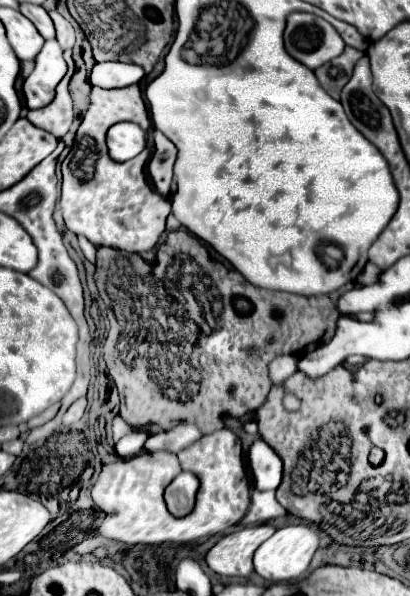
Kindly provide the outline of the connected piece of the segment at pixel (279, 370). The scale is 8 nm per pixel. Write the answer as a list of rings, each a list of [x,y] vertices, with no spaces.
[[[279,355],[269,365],[269,375],[271,375],[273,385],[281,385],[295,371],[297,371],[297,357],[295,355]]]

